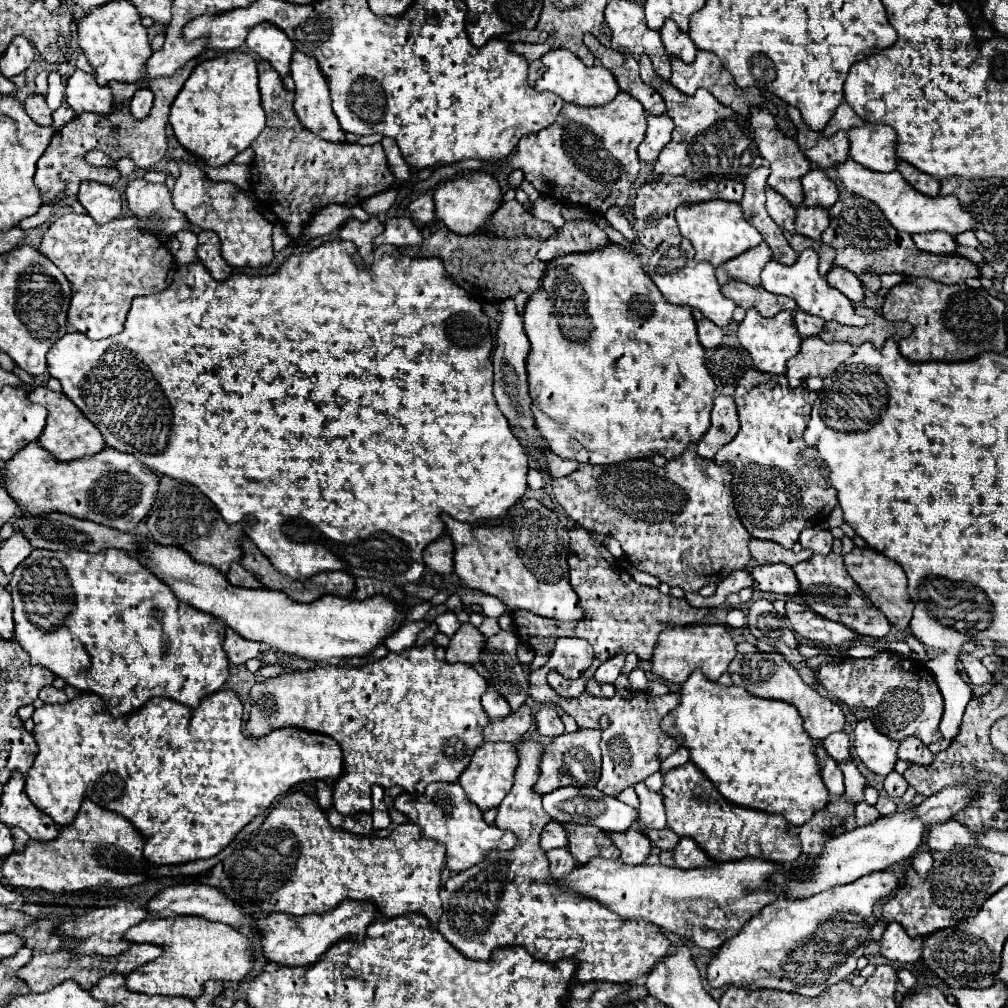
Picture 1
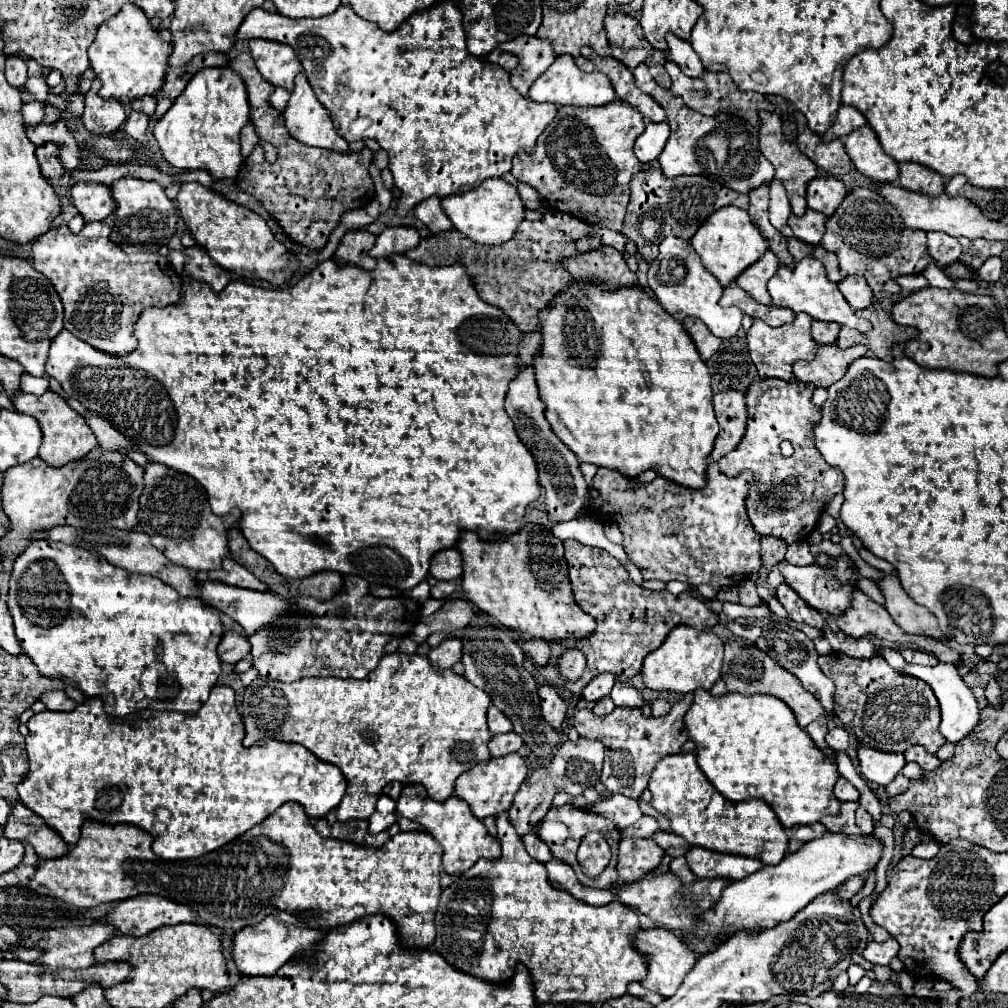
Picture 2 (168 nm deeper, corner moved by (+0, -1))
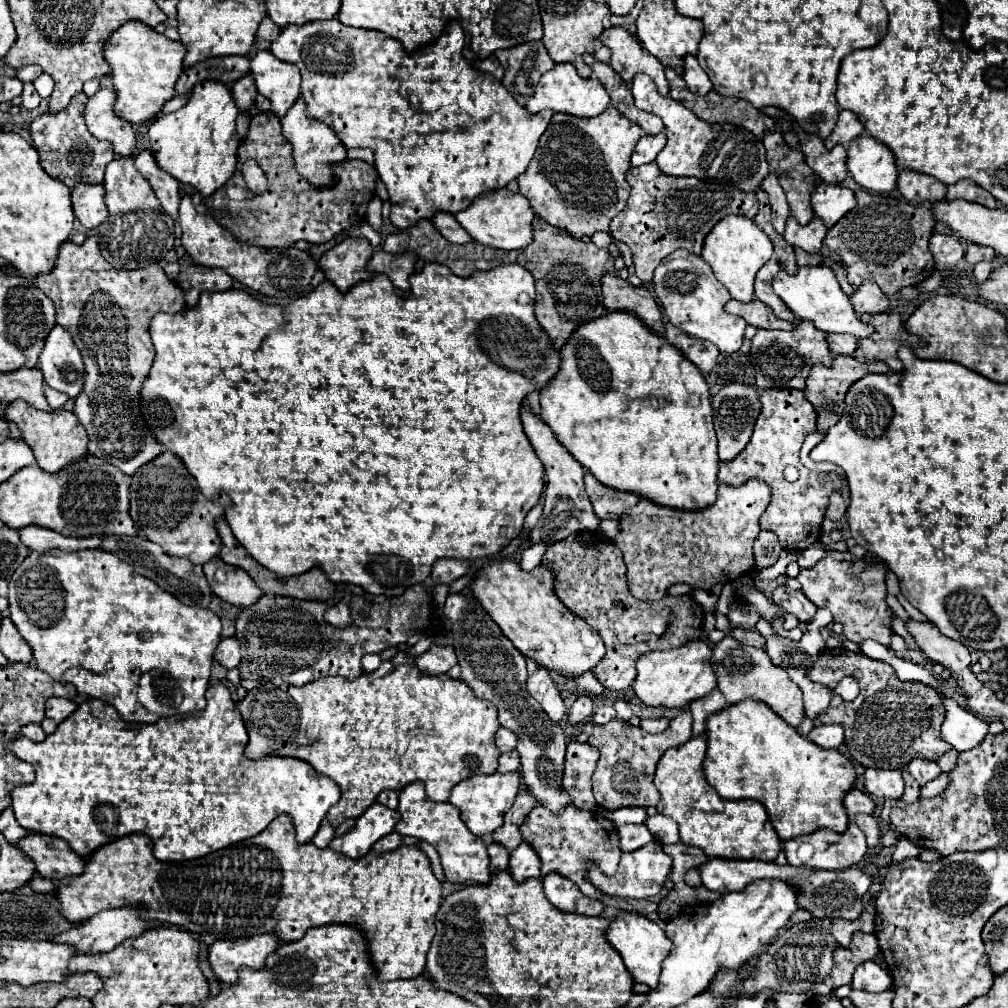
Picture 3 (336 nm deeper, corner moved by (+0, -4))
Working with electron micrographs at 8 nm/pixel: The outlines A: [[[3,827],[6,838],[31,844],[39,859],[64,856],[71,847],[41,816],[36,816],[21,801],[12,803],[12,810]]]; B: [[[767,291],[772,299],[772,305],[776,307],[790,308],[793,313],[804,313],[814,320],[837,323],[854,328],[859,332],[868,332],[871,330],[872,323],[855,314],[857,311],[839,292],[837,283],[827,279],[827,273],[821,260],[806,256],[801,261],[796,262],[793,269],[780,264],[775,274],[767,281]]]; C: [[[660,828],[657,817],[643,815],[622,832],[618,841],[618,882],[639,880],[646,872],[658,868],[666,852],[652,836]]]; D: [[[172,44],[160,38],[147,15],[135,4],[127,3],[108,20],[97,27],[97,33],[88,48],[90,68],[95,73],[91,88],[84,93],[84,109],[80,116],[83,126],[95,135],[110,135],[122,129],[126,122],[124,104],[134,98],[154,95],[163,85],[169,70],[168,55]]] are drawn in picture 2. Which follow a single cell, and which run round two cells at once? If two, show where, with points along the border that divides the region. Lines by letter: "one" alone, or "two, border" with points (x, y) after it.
A: one
B: one
C: two, border (622, 836), (631, 836), (633, 838), (651, 837)
D: two, border (97, 77), (101, 84), (98, 93), (102, 97), (114, 97), (123, 105)

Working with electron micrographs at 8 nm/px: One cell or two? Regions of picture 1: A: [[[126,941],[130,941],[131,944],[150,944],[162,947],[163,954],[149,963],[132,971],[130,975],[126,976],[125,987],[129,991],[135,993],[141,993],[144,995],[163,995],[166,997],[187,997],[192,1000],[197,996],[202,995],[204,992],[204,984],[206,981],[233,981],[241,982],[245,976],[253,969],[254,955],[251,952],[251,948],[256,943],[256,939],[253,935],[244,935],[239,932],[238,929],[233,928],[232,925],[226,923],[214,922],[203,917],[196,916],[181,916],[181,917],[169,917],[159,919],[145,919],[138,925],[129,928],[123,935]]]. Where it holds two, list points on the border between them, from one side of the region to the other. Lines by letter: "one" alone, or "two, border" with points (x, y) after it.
A: one

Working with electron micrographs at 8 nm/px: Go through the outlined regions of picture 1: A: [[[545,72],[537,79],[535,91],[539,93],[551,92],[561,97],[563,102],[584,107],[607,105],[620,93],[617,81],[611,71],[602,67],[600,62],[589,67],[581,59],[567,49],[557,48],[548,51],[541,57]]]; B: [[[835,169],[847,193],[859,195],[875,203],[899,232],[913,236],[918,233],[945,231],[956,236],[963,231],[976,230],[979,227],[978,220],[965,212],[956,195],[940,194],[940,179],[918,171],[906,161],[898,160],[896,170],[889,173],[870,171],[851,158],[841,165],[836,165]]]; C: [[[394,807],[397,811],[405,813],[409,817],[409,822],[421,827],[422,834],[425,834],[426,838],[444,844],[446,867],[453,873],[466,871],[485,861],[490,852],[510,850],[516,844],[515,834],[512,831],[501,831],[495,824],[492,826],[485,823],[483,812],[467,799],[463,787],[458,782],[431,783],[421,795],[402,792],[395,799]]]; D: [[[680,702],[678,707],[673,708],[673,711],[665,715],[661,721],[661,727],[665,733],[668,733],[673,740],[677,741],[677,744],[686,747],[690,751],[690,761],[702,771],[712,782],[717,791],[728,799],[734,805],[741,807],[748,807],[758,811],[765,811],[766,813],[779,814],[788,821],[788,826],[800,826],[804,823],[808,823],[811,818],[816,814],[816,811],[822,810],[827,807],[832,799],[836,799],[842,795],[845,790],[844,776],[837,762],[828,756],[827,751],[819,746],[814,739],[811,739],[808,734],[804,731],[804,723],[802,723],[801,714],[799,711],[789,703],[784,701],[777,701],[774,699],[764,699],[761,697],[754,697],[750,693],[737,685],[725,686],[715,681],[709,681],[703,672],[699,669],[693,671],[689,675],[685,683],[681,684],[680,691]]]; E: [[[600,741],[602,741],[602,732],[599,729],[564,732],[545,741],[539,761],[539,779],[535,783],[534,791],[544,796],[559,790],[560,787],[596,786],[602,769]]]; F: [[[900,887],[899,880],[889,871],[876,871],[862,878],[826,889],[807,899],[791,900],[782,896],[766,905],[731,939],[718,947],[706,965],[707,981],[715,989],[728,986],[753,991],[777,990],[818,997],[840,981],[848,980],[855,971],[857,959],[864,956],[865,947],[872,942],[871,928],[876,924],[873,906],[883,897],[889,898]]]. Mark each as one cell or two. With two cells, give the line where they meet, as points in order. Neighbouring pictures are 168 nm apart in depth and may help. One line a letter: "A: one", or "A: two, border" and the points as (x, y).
A: one
B: two, border (896, 169), (911, 186), (920, 192), (928, 196), (940, 194)
C: one
D: two, border (816, 743), (815, 752), (821, 778), (824, 786), (833, 798)
E: one
F: one

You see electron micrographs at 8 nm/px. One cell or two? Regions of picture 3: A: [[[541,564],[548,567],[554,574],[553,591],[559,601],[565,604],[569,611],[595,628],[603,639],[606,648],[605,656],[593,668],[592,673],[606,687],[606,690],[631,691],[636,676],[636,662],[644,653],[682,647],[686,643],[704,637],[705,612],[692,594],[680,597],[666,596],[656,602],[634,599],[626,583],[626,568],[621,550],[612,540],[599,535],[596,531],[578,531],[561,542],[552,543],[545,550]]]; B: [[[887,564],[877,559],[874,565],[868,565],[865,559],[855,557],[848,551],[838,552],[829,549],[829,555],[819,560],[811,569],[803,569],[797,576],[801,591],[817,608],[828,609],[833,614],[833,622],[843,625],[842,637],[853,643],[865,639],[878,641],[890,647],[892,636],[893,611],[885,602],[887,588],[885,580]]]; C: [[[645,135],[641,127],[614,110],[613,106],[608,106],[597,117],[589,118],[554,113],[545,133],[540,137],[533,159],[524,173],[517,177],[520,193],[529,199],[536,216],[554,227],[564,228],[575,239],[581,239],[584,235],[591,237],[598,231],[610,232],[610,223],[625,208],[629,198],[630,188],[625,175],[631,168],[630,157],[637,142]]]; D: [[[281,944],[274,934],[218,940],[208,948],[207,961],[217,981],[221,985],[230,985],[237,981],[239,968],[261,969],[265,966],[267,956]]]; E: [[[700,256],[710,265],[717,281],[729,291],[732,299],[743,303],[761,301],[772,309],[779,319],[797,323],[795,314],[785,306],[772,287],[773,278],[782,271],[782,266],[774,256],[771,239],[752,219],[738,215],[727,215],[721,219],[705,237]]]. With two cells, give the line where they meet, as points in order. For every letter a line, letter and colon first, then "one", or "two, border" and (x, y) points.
A: one
B: one
C: one
D: one
E: two, border (774, 257), (756, 273), (753, 282), (756, 299)

